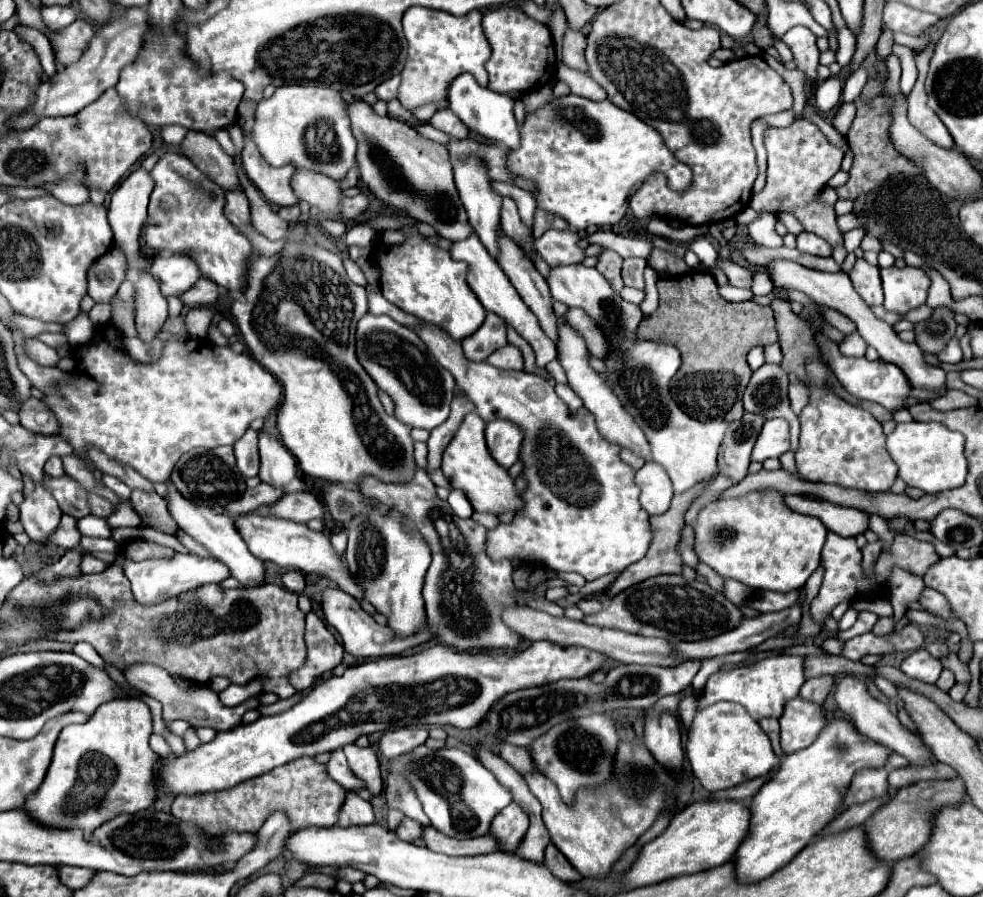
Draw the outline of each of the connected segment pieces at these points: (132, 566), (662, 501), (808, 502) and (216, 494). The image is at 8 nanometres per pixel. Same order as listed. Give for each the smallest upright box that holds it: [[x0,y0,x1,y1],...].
[[123,553,231,603],[635,461,673,515],[785,495,869,537],[171,447,245,507]]

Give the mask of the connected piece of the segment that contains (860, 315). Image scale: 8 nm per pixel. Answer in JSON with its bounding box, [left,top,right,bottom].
[765,259,945,391]

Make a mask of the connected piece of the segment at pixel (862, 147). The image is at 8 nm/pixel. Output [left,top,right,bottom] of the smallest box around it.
[837,97,919,199]

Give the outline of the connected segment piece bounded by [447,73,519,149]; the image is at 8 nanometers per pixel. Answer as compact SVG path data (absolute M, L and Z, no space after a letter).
M461 73L457 75L447 91L447 101L451 111L475 133L479 133L481 137L493 141L493 143L501 143L507 145L509 149L517 149L519 147L519 127L515 123L513 117L513 105L515 101L509 95L501 95L501 93L493 93L485 87L481 87L473 75L469 73Z

